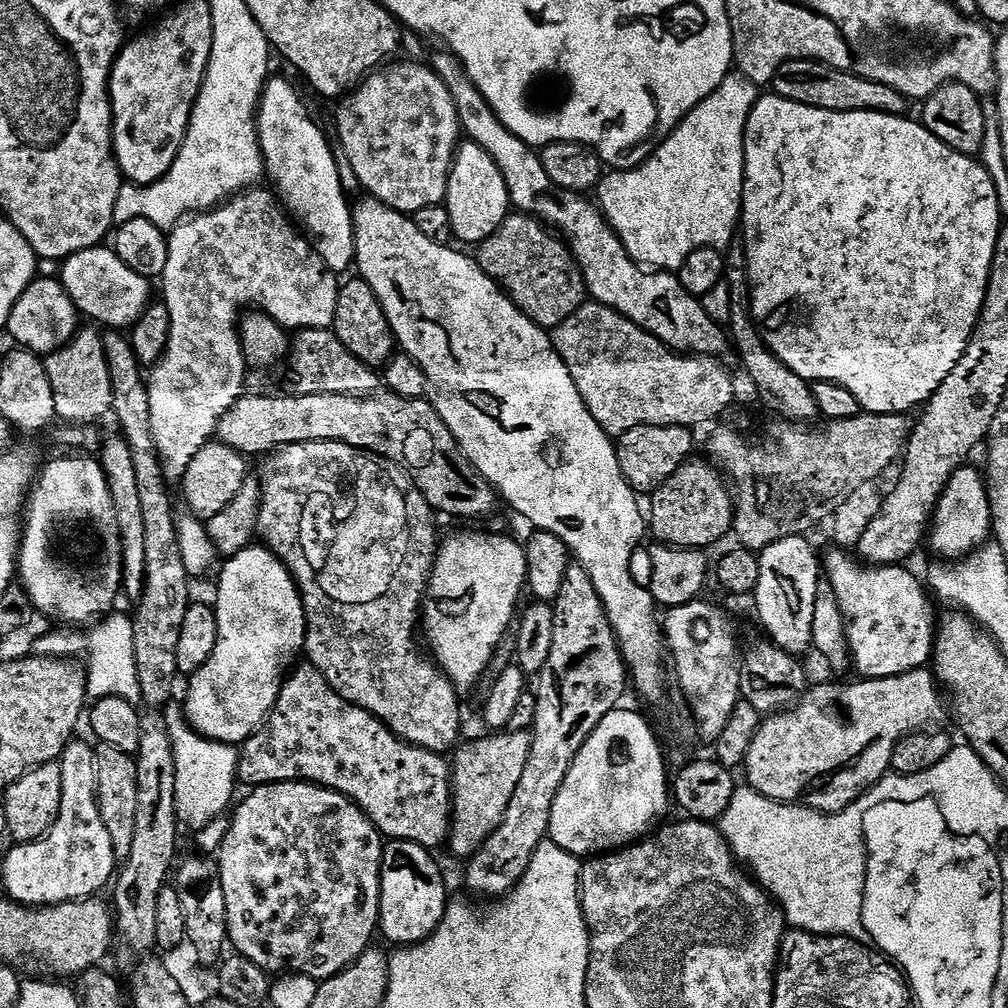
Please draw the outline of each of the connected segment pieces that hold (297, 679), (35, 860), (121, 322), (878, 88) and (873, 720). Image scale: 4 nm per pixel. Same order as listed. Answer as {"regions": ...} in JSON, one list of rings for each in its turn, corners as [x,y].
{"regions":[[[[300,662],[291,669],[290,675],[280,688],[280,693],[276,695],[276,705],[272,708],[272,713],[269,714],[264,725],[249,740],[244,741],[239,753],[240,771],[238,776],[243,783],[245,780],[248,786],[277,784],[283,780],[304,780],[308,784],[321,784],[324,788],[332,788],[343,796],[349,796],[351,800],[356,801],[358,807],[372,819],[374,826],[380,831],[380,835],[388,840],[409,840],[415,844],[422,845],[423,848],[436,850],[439,844],[443,845],[447,841],[448,834],[452,831],[452,781],[450,779],[449,761],[441,753],[431,752],[425,748],[416,748],[412,744],[407,744],[405,740],[395,736],[377,716],[371,716],[365,708],[359,708],[343,700],[330,687],[324,675],[313,664]]],[[[73,740],[64,748],[58,763],[62,770],[62,801],[54,826],[42,839],[12,847],[2,866],[7,897],[28,907],[48,907],[91,899],[113,881],[118,868],[96,796],[96,754],[93,745]]],[[[97,246],[87,248],[78,254],[69,256],[59,265],[58,279],[66,294],[74,302],[81,317],[88,316],[93,325],[105,324],[108,330],[130,330],[142,318],[148,305],[153,303],[153,281],[149,277],[138,274],[118,258],[111,247]]],[[[787,60],[776,71],[776,77],[772,79],[770,88],[775,95],[790,102],[831,112],[881,112],[891,116],[903,116],[910,107],[908,97],[898,90],[882,82],[862,78],[853,72],[839,72],[838,69],[830,67],[829,64],[821,64],[818,60]]],[[[927,667],[915,668],[912,672],[907,672],[901,676],[891,676],[890,678],[878,678],[870,680],[867,678],[857,679],[857,684],[820,684],[811,689],[801,699],[800,703],[795,705],[791,710],[785,710],[769,715],[763,721],[760,729],[757,731],[753,744],[749,748],[746,761],[748,768],[747,783],[756,792],[760,792],[766,798],[779,800],[781,804],[798,804],[801,803],[807,807],[814,808],[818,812],[843,812],[845,808],[855,804],[869,788],[873,788],[879,780],[889,775],[892,766],[892,755],[900,741],[909,734],[920,734],[925,731],[924,728],[940,712],[940,692],[941,685],[938,683],[935,675]]]]}

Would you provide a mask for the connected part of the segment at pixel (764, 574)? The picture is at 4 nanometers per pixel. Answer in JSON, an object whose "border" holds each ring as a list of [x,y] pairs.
{"border":[[[807,535],[787,536],[774,542],[769,548],[759,553],[760,577],[754,593],[756,612],[760,615],[760,624],[769,632],[771,643],[778,645],[793,656],[803,657],[804,651],[812,648],[812,635],[814,634],[814,602],[818,598],[818,586],[822,579],[822,560],[812,549]]]}

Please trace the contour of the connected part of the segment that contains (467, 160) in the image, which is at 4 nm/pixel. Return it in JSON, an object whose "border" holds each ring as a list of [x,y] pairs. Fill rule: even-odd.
{"border":[[[464,142],[456,149],[456,159],[452,165],[452,172],[448,175],[448,194],[446,207],[452,223],[453,237],[464,244],[478,246],[510,215],[510,201],[508,187],[502,178],[502,170],[482,150],[482,146],[471,142]]]}

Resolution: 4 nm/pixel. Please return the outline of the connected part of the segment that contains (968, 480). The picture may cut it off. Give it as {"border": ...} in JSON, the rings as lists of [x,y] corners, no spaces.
{"border":[[[963,466],[951,475],[936,503],[930,526],[930,542],[944,560],[961,560],[982,548],[991,537],[992,511],[990,510],[987,483],[983,475],[969,466]]]}

